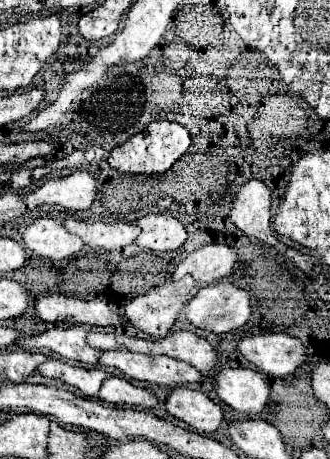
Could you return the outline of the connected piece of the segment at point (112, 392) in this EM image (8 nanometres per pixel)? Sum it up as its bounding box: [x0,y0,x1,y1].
[97,378,159,408]

